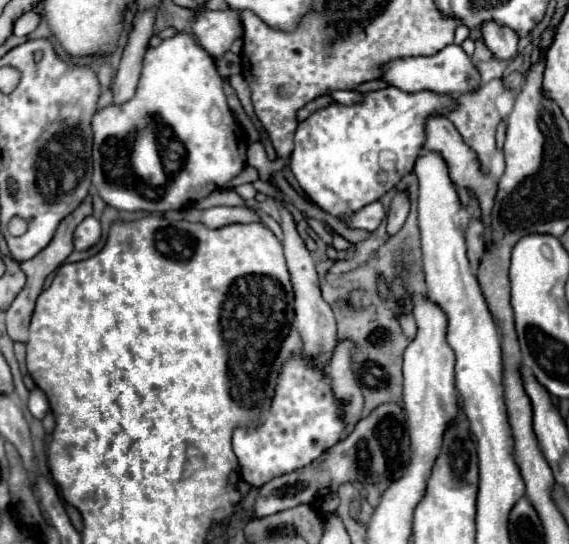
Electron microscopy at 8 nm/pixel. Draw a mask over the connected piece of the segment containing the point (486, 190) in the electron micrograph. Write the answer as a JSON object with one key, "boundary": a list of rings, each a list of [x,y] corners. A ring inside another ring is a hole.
{"boundary":[[[442,114],[430,116],[426,120],[426,142],[424,142],[426,150],[436,150],[444,156],[444,160],[448,162],[450,168],[450,178],[454,180],[456,186],[464,186],[470,190],[470,194],[478,196],[480,200],[480,208],[482,208],[482,220],[486,224],[486,228],[490,228],[490,212],[492,212],[492,204],[494,204],[494,196],[496,196],[496,184],[480,170],[478,158],[474,156],[474,152],[464,144],[462,136],[458,134],[458,130],[454,128],[454,124],[450,124],[450,120]]]}

